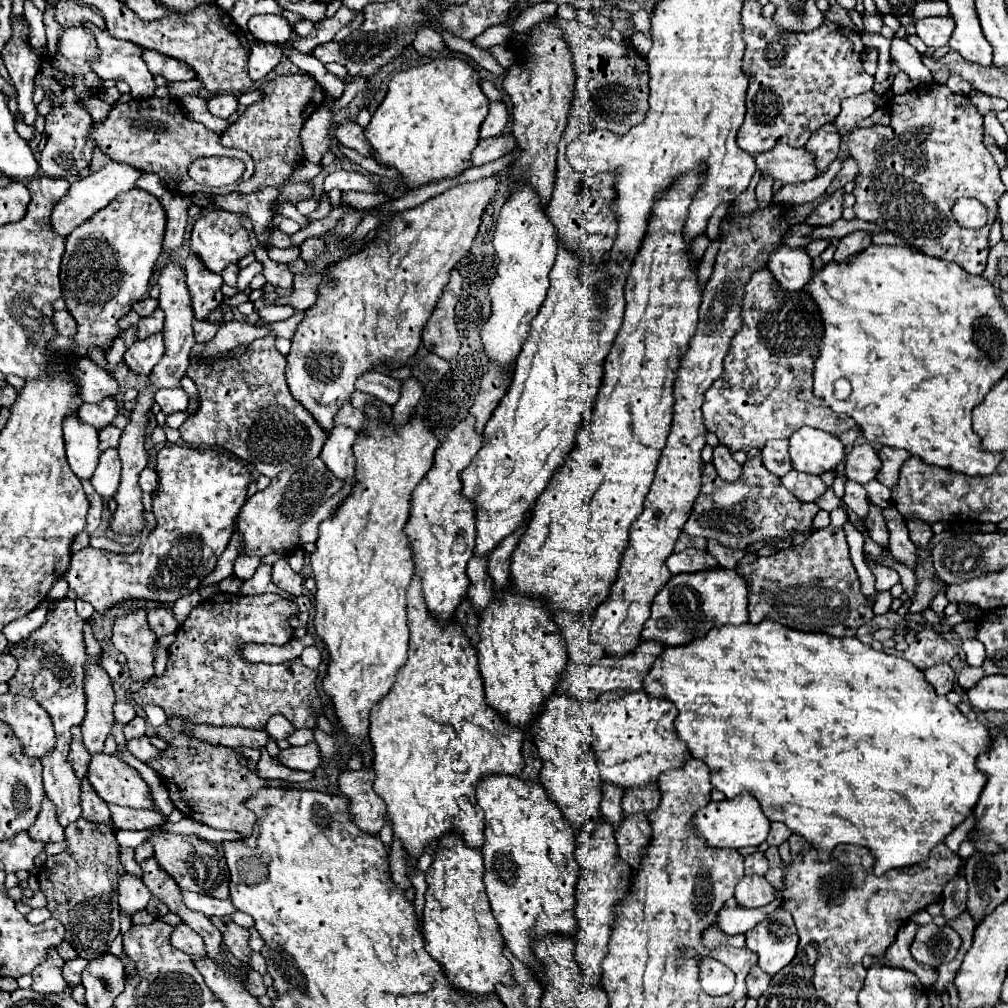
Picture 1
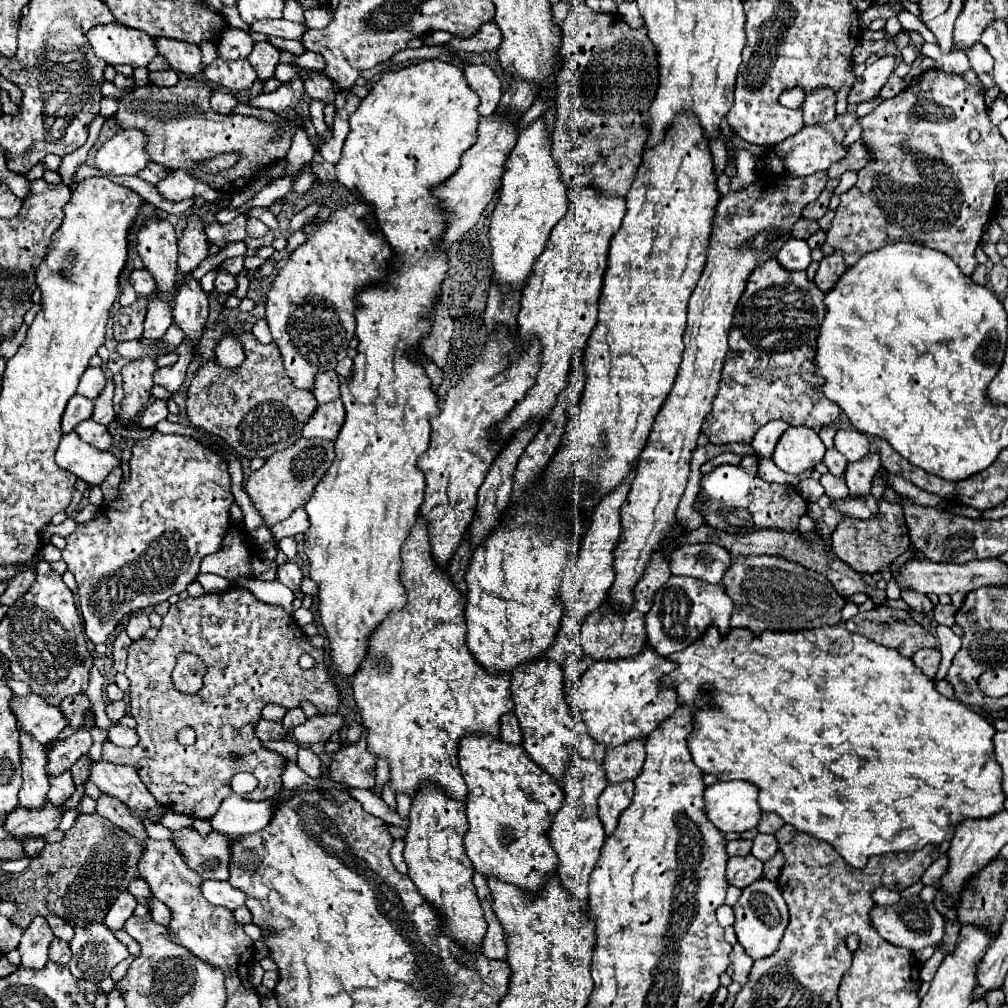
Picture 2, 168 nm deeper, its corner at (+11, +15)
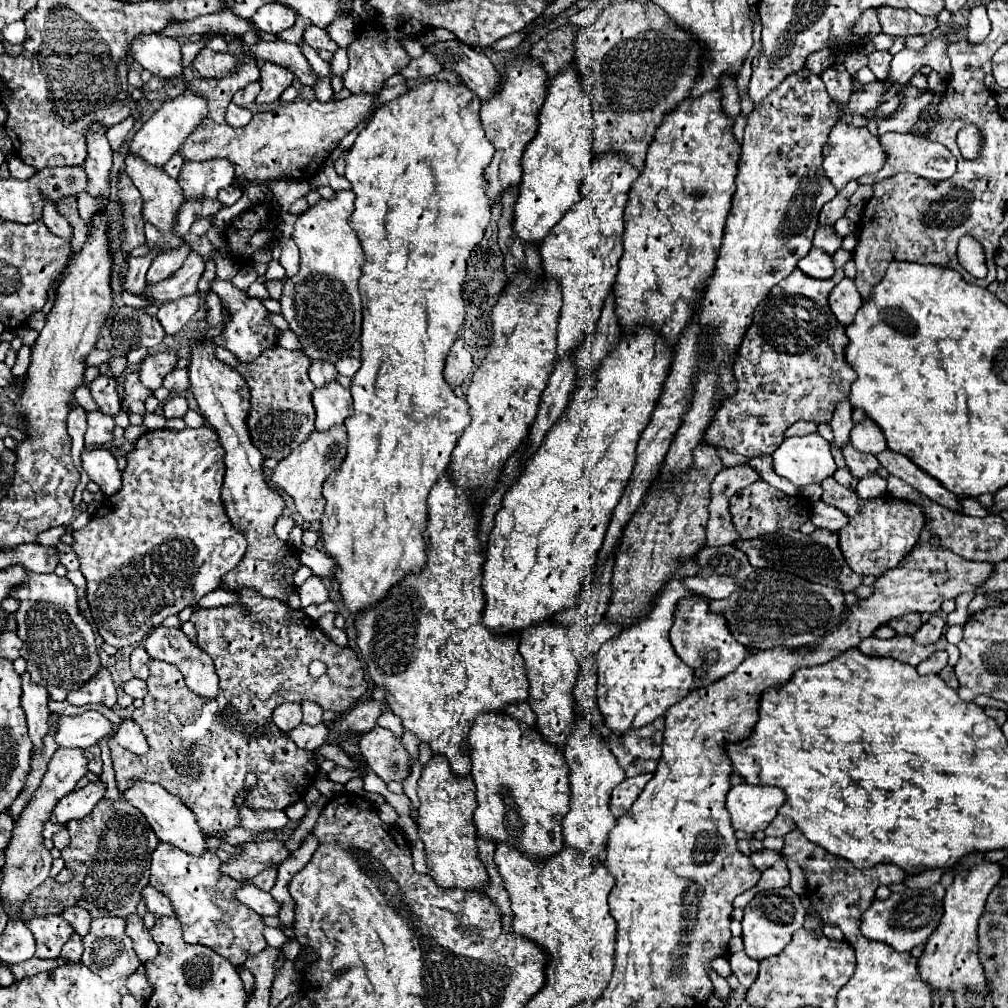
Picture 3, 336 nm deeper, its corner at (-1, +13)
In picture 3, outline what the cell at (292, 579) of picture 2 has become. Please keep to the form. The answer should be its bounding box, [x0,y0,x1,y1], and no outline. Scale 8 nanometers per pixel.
[299,577,329,607]

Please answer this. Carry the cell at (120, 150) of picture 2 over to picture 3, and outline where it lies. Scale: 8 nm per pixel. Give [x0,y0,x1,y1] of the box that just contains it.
[129,91,209,165]

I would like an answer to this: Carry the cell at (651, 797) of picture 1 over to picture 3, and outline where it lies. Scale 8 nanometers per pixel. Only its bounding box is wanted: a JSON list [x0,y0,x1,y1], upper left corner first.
[607,717,665,777]

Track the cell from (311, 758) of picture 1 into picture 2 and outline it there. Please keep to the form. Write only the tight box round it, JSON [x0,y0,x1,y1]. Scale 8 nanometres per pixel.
[291,715,343,745]

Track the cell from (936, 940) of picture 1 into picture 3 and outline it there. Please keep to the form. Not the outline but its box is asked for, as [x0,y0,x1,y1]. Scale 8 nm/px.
[861,883,945,951]

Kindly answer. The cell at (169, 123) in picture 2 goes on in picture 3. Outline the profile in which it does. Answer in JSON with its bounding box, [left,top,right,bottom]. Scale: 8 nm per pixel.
[179,39,377,179]

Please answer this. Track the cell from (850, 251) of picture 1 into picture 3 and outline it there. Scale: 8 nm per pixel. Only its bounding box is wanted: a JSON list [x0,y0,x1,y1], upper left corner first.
[829,279,861,327]

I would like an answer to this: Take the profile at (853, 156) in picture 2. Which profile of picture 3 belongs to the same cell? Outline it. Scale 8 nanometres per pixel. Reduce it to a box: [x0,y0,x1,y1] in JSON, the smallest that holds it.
[857,133,957,185]

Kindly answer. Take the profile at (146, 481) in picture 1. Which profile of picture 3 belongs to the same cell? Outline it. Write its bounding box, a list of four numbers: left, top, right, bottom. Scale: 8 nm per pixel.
[81,449,121,495]

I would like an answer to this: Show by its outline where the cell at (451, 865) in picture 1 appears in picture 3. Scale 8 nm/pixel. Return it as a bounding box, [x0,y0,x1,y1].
[417,755,487,891]

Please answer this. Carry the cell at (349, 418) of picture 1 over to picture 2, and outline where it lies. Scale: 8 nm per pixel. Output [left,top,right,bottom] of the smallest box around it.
[313,371,339,405]

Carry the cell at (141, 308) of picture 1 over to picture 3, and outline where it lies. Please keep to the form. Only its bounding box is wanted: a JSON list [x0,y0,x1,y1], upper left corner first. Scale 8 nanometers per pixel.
[147,243,193,283]

